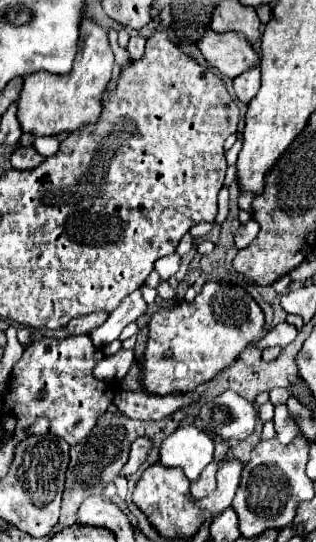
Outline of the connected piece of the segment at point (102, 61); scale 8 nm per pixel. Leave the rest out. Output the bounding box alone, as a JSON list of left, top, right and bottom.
[18,18,114,146]

